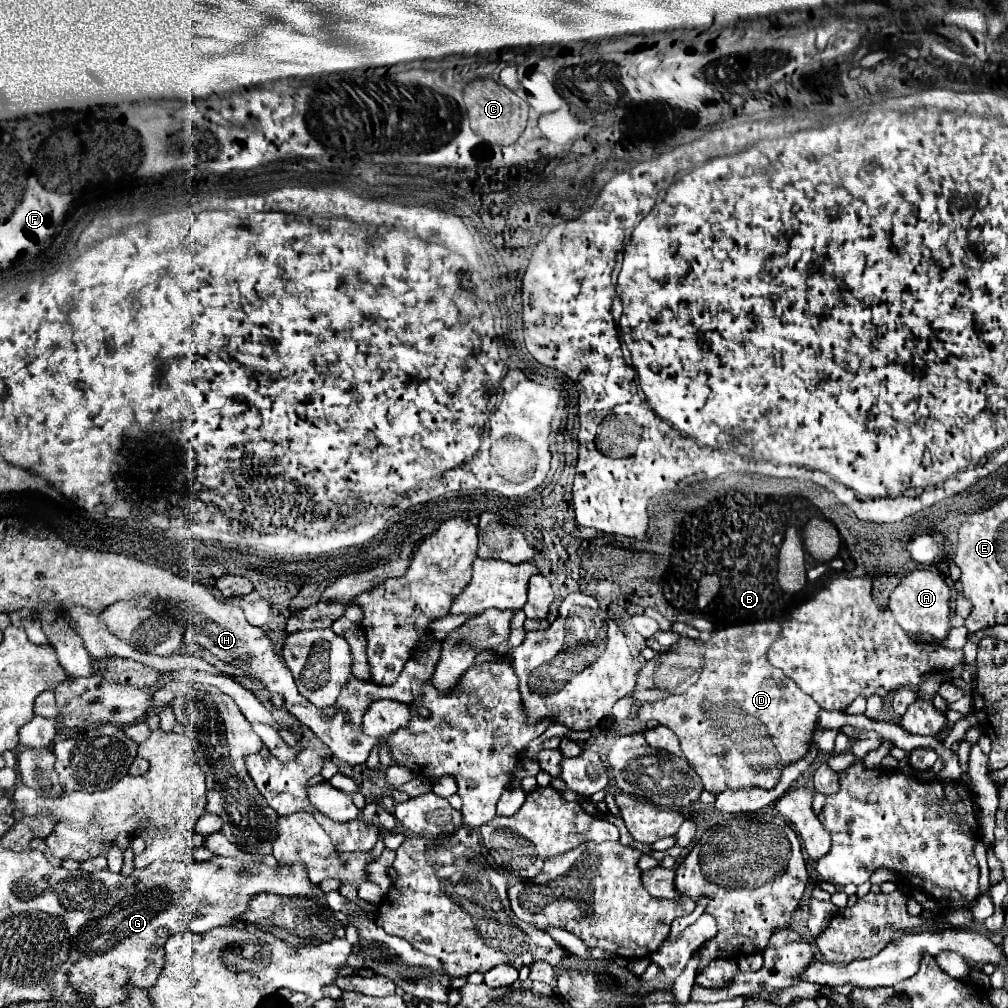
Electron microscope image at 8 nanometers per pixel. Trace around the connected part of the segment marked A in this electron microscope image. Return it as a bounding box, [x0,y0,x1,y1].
[888,570,950,640]

